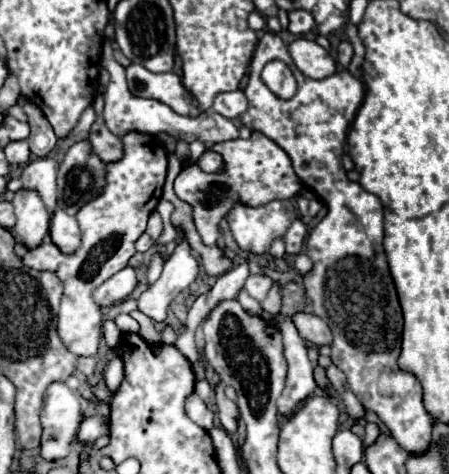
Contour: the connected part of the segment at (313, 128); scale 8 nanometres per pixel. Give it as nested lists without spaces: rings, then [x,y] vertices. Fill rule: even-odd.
[[[265,32],[255,48],[249,82],[243,90],[249,108],[241,114],[241,122],[249,130],[257,130],[279,144],[289,154],[305,188],[325,202],[329,212],[311,230],[307,240],[307,256],[313,260],[313,270],[303,276],[313,314],[329,324],[333,332],[331,360],[347,374],[353,394],[367,410],[383,420],[391,436],[407,452],[421,454],[431,440],[431,416],[423,406],[419,380],[397,366],[403,316],[383,252],[383,206],[375,194],[351,182],[341,164],[347,130],[363,100],[361,84],[349,70],[339,70],[323,80],[303,76],[295,68],[281,36]],[[273,60],[285,62],[295,74],[297,92],[289,100],[271,94],[261,80],[263,66]]]

